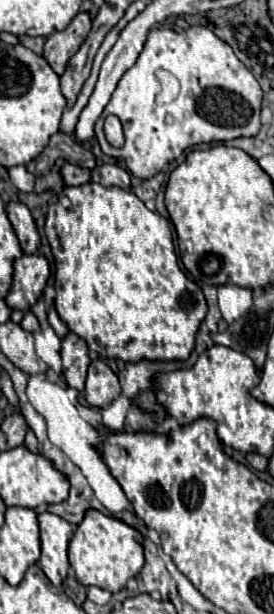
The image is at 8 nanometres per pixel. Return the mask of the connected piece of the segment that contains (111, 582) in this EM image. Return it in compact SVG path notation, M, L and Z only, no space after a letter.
M89 509L73 539L69 541L69 563L77 579L85 587L95 585L105 591L117 593L127 585L127 579L135 577L143 567L143 547L137 539L141 539L139 531L135 531L127 523Z

